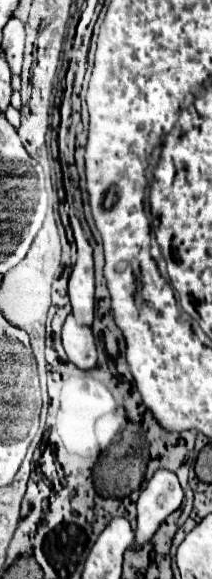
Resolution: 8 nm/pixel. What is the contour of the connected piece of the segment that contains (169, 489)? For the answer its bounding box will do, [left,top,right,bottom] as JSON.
[133,469,183,549]

